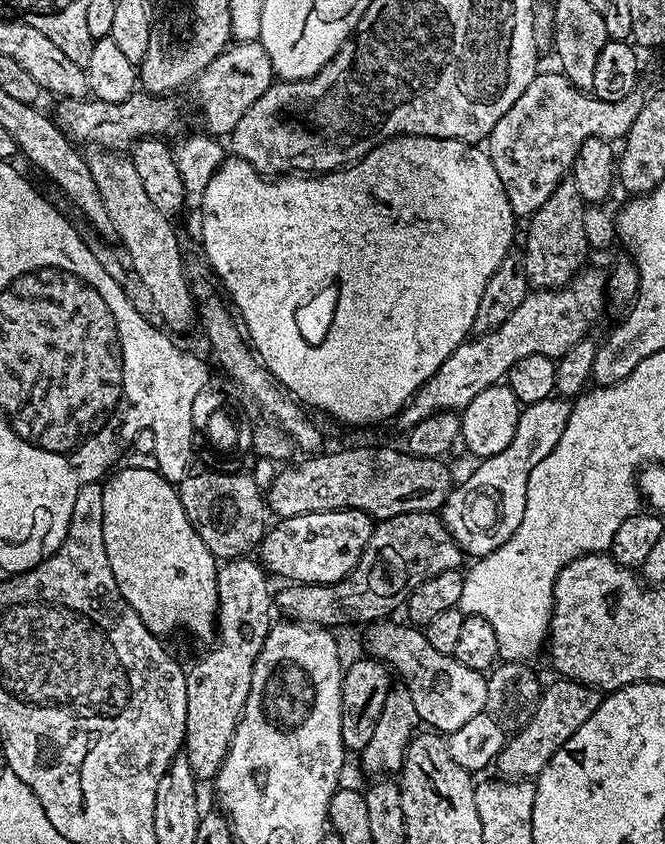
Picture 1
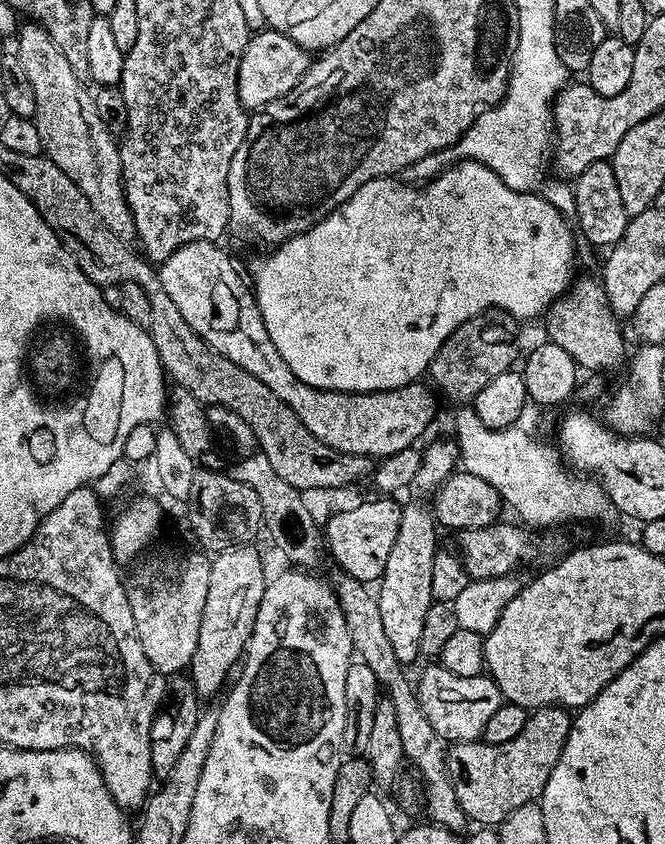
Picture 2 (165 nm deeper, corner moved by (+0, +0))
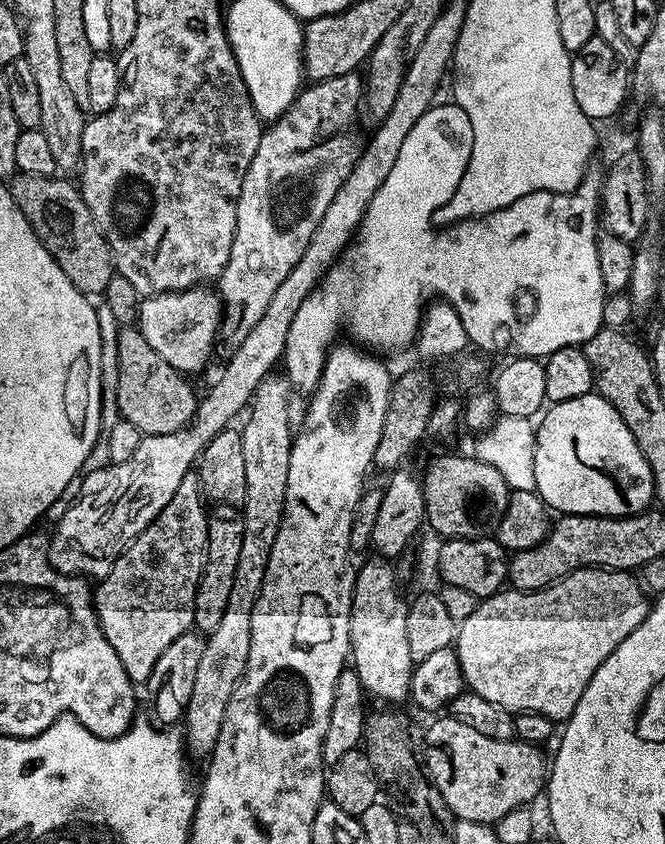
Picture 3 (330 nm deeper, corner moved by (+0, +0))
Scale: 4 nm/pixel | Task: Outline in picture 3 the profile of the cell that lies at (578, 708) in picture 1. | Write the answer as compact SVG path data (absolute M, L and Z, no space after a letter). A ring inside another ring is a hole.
M451 714L444 715L436 718L441 720L436 720L429 728L423 729L424 767L434 786L438 786L442 798L446 798L446 806L450 806L452 815L457 820L495 825L497 820L510 811L531 805L531 800L539 792L541 795L545 791L550 764L547 759L544 761L544 756L540 753L543 751L537 745L525 744L519 738L495 740L486 734L478 734L474 726L457 720Z

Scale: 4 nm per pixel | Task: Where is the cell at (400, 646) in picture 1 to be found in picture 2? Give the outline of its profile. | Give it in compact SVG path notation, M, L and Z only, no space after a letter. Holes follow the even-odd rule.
M432 662L418 680L418 695L422 714L434 726L436 733L446 742L476 742L483 737L486 722L494 718L494 710L502 702L498 686L491 676L485 674L474 678L458 678L450 674L439 662Z

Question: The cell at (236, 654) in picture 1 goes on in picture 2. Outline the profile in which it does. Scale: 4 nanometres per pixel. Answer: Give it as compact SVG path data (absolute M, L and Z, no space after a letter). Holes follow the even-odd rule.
M252 544L234 546L225 552L215 553L211 562L210 590L206 590L202 626L198 626L198 650L194 650L190 665L190 679L196 695L201 698L219 697L225 691L234 669L241 663L248 639L252 637L254 622L258 618L258 606L262 606L266 587L264 560Z

